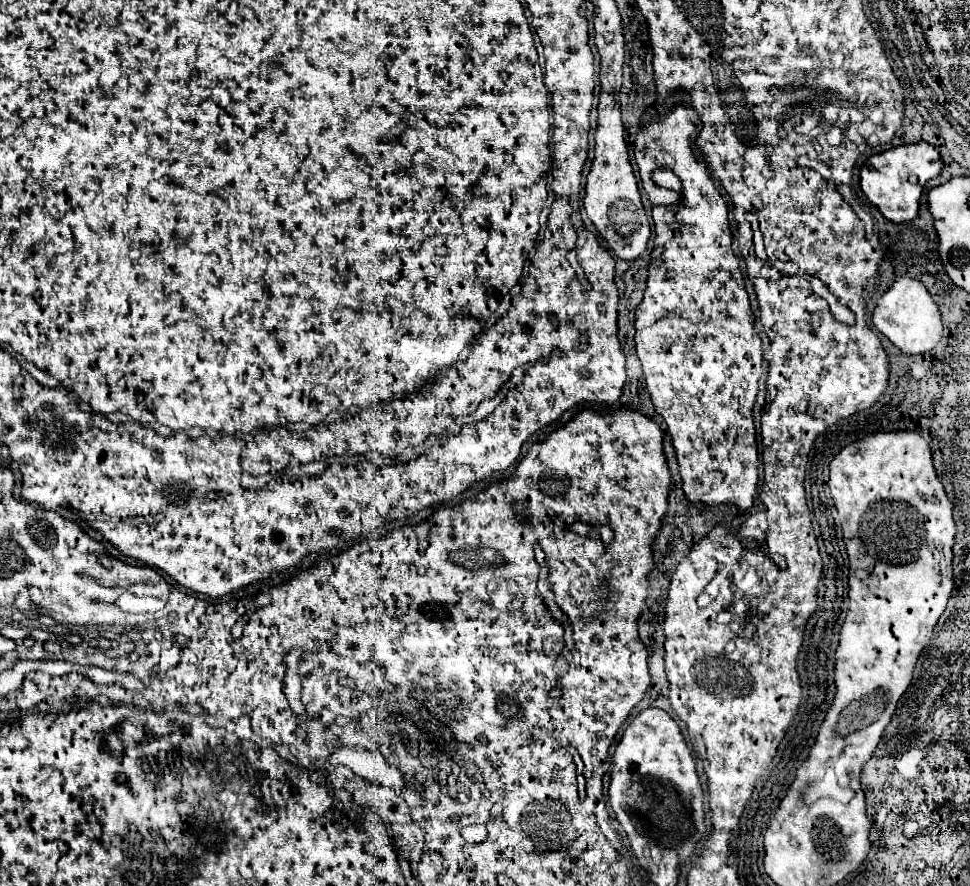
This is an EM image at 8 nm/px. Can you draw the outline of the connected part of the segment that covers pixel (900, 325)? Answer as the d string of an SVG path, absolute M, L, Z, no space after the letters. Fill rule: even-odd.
M900 277L892 283L892 287L882 295L874 313L872 313L874 327L888 337L902 353L928 353L932 351L938 341L942 339L942 313L936 307L930 291L926 285L912 277Z

